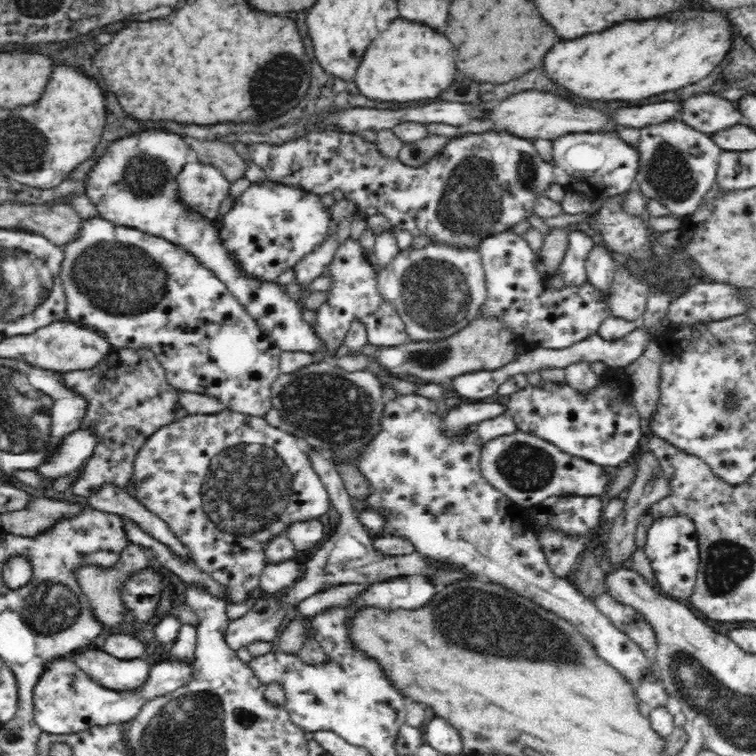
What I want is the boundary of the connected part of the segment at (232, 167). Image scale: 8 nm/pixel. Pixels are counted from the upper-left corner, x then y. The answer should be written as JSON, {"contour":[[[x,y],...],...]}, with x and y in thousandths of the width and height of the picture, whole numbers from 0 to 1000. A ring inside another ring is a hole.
{"contour":[[[254,185],[254,193],[266,209],[265,216],[287,222],[302,241],[323,235],[327,214],[315,206],[315,201],[307,193],[262,185]]]}

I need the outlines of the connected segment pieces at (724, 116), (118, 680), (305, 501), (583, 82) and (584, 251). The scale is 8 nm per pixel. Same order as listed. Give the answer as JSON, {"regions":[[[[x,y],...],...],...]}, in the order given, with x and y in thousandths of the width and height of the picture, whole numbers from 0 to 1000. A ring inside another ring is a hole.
{"regions":[[[[931,124],[910,132],[902,159],[931,177],[947,177],[976,165],[981,152],[966,132]]],[[[135,857],[98,862],[93,870],[130,905],[156,913],[188,905],[198,884],[197,874],[188,869],[156,870]]],[[[296,541],[283,548],[251,546],[228,561],[212,565],[185,593],[177,611],[179,659],[194,675],[216,685],[233,710],[249,722],[249,726],[254,729],[259,751],[280,765],[280,769],[292,774],[292,786],[300,798],[329,800],[335,795],[336,786],[341,783],[345,761],[353,749],[349,742],[349,729],[360,712],[365,712],[366,708],[377,708],[381,696],[389,690],[403,689],[407,685],[423,685],[438,667],[429,639],[418,626],[417,618],[413,616],[409,594],[410,591],[402,581],[386,577],[369,565],[357,563],[349,552],[317,548],[307,545],[304,541]]],[[[894,16],[876,26],[825,29],[799,45],[735,58],[717,82],[717,98],[751,124],[780,135],[841,135],[918,111],[963,69],[963,34],[952,19]]],[[[755,302],[755,324],[751,336],[741,349],[746,376],[770,377],[779,373],[775,347],[788,320],[780,312]]]]}

